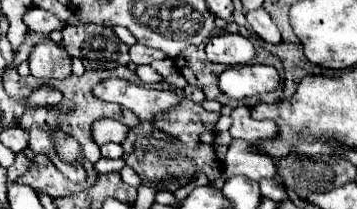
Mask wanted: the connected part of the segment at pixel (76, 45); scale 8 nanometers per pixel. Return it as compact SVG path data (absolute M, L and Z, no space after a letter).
M65 25L63 47L83 61L85 69L115 69L129 63L129 47L109 27Z

